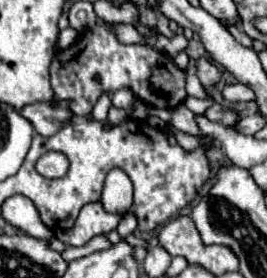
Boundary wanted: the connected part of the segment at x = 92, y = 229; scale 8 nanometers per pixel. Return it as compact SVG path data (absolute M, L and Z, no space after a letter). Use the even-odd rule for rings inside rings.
M90 203L86 207L82 207L82 211L76 219L76 225L64 233L58 233L58 239L64 241L66 245L80 247L80 245L88 243L92 237L116 229L118 221L120 221L120 215L106 213L100 203Z

